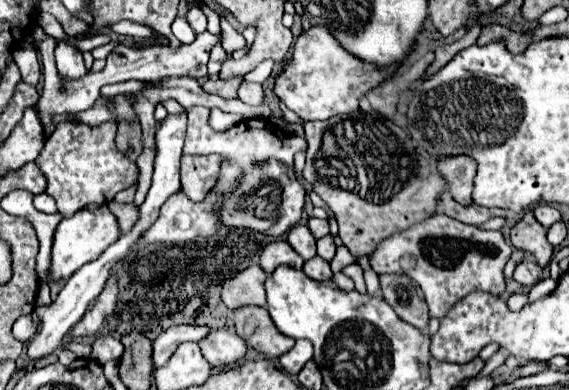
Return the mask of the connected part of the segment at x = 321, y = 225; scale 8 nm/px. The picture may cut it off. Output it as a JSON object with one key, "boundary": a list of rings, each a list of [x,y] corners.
{"boundary":[[[309,218],[309,230],[313,232],[315,238],[323,238],[329,234],[329,222],[321,220],[321,218]]]}

